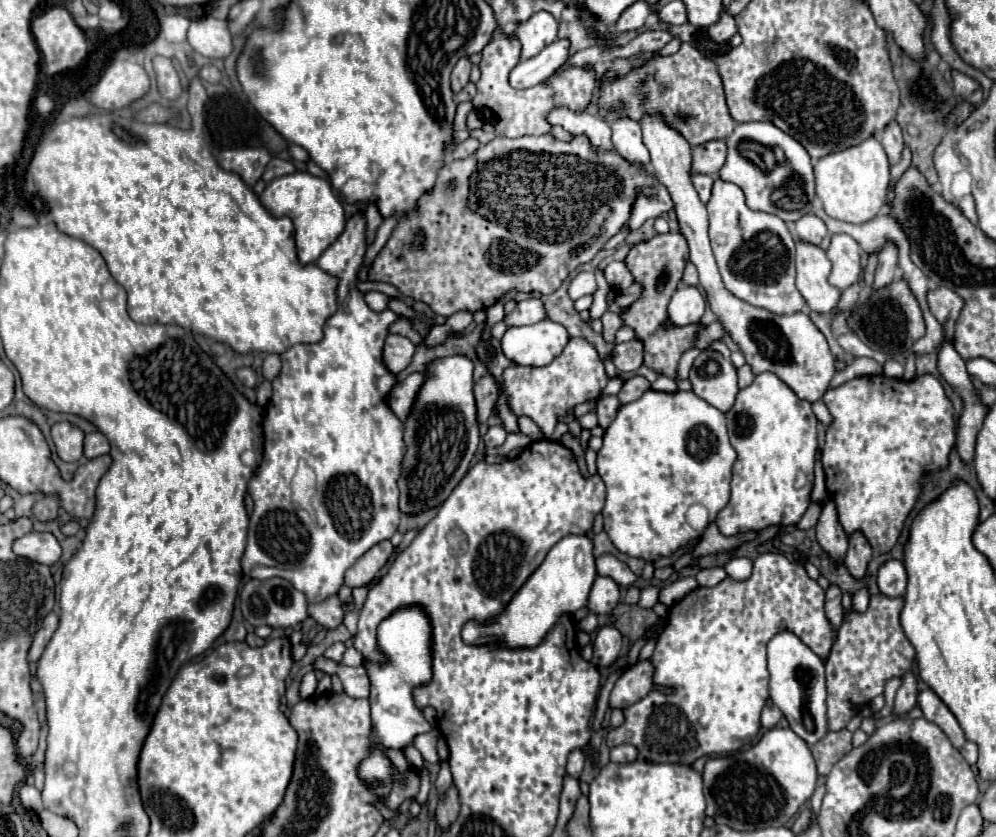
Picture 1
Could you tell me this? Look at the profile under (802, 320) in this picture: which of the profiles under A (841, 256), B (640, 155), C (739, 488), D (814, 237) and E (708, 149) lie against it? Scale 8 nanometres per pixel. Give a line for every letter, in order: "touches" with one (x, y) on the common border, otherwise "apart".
A: apart
B: touches (645, 144)
C: touches (786, 384)
D: apart
E: touches (692, 161)

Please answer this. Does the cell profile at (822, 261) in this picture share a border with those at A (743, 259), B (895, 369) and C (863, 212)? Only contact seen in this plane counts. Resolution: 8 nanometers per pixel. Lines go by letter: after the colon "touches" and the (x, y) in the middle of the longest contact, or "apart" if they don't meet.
A: touches (796, 275)
B: apart
C: apart

